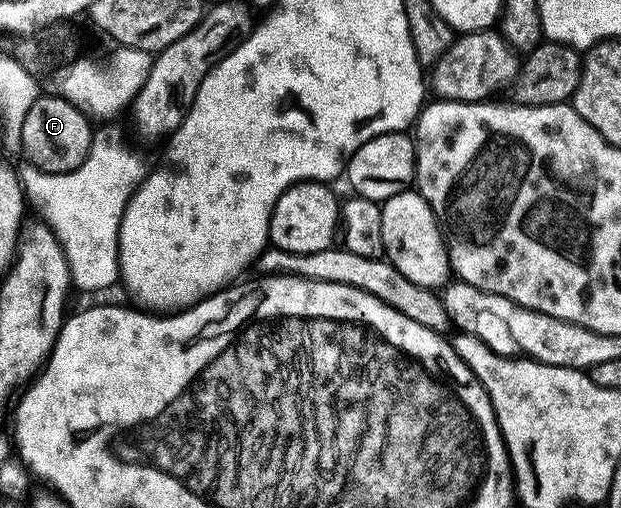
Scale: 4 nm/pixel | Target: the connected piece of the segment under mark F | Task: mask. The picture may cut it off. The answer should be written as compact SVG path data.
M41 95L22 123L21 150L27 164L35 165L41 173L68 173L78 168L90 151L94 125L85 110L74 107L65 97Z

